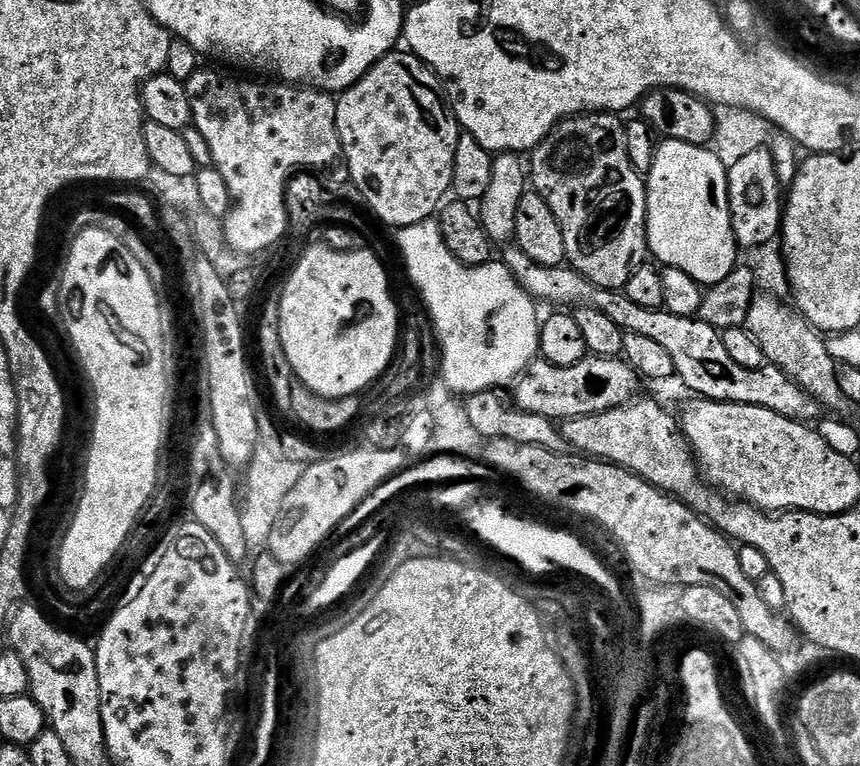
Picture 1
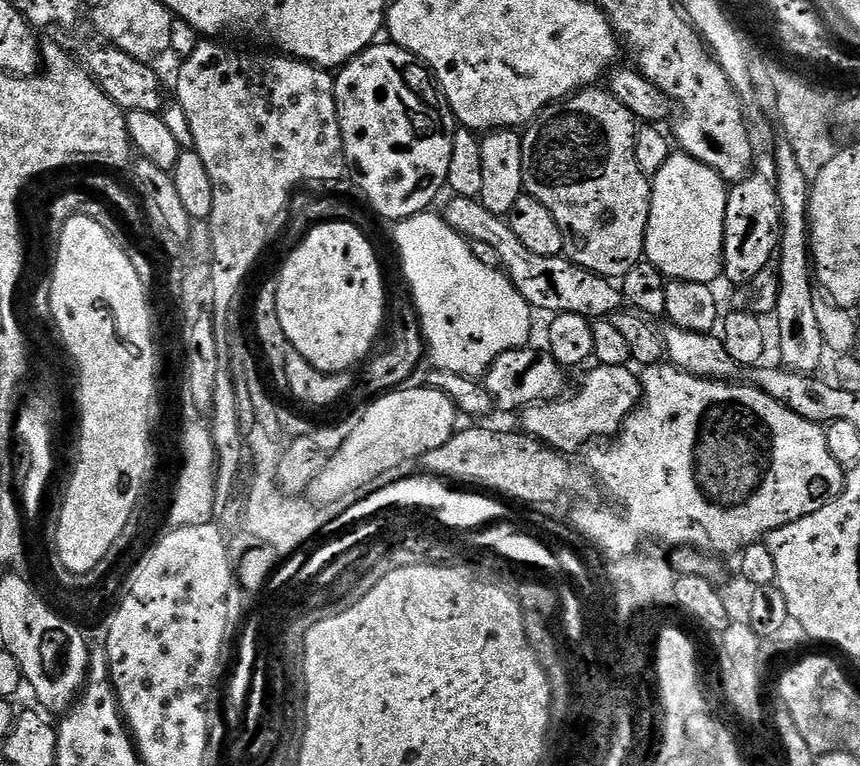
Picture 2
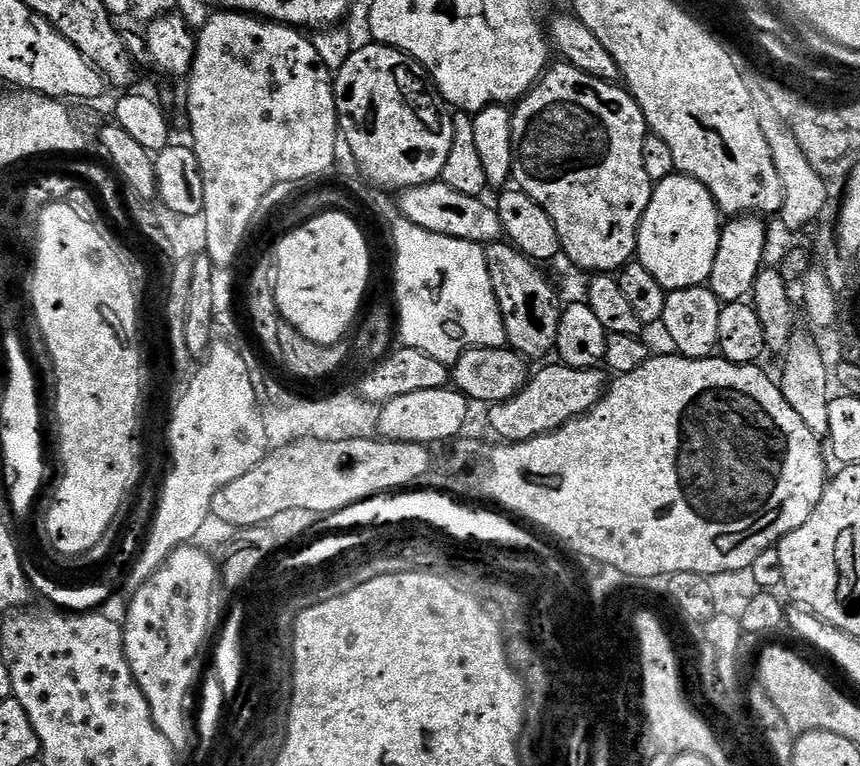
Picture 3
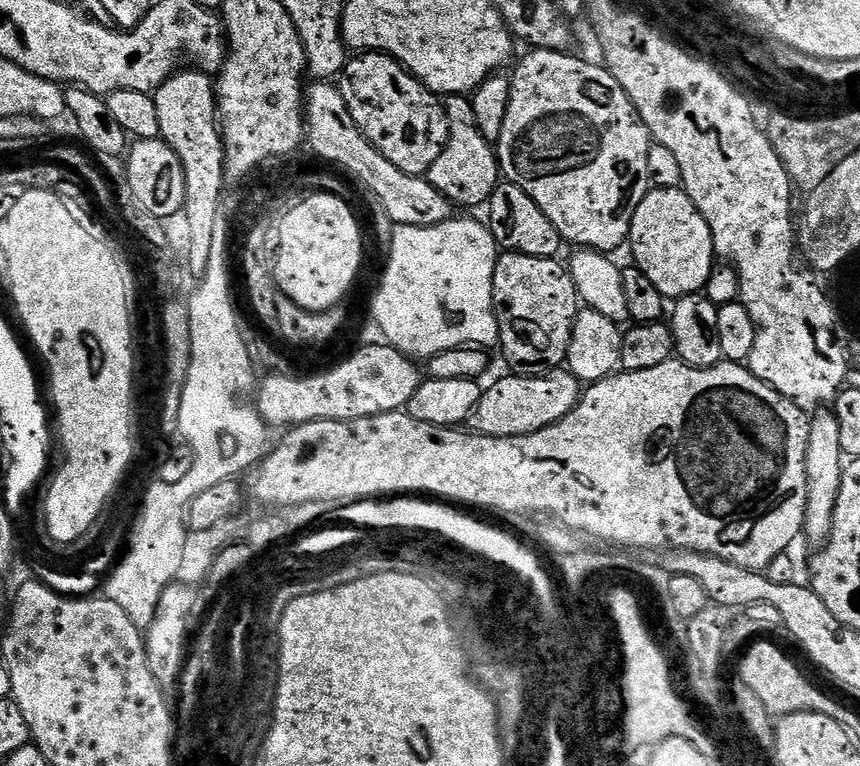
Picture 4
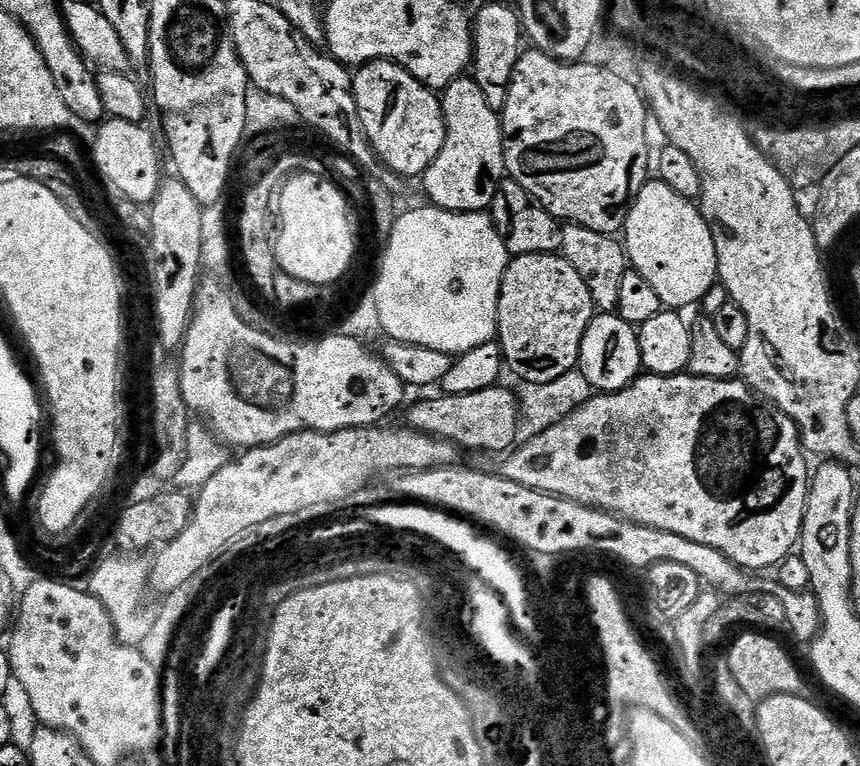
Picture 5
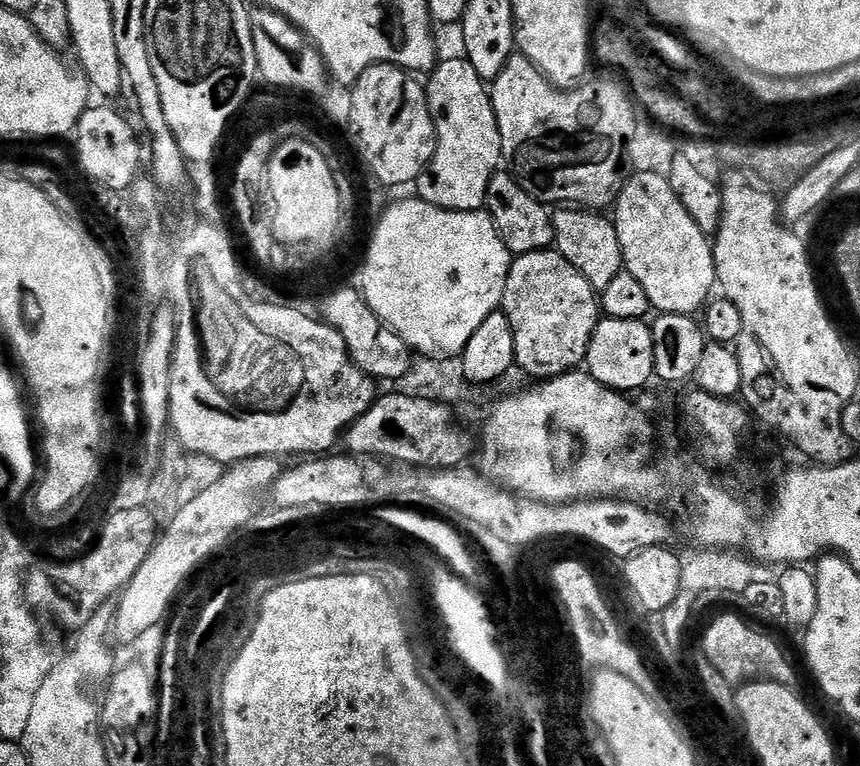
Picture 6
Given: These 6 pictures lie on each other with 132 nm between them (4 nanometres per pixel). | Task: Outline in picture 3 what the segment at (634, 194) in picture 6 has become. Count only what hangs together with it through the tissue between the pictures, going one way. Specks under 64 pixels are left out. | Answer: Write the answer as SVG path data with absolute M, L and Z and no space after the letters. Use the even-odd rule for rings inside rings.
M671 176L659 181L652 189L652 197L638 230L635 259L646 266L646 270L650 270L650 274L654 274L654 278L658 278L658 282L668 292L707 285L710 270L714 270L714 254L718 254L721 227L722 213L716 207L710 190L689 176Z

